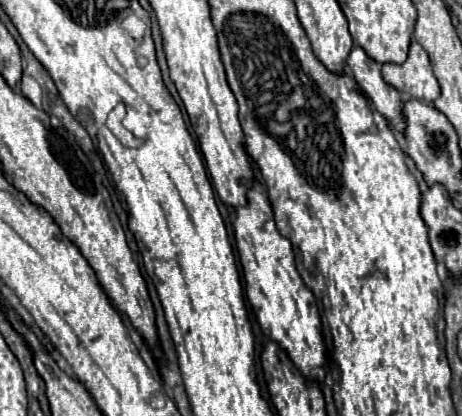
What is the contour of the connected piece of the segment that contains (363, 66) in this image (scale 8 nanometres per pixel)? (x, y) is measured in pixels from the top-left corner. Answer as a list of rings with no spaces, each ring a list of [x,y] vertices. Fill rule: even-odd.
[[[358,45],[352,47],[352,51],[348,53],[346,65],[350,67],[354,79],[358,81],[362,93],[374,103],[374,107],[394,125],[394,129],[398,133],[404,131],[404,117],[400,117],[400,101],[402,95],[392,89],[380,73],[380,65],[376,61],[372,61],[364,49],[360,49]]]

